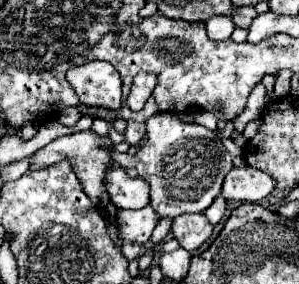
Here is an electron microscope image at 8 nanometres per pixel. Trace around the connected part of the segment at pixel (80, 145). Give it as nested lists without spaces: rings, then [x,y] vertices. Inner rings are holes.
[[[91,130],[85,132],[77,132],[77,134],[69,134],[69,136],[61,136],[53,142],[49,142],[49,146],[43,146],[41,150],[37,150],[35,154],[29,156],[29,170],[43,170],[55,162],[61,162],[63,158],[69,158],[69,162],[73,164],[79,180],[85,184],[85,194],[99,206],[105,208],[109,204],[109,194],[103,186],[103,176],[105,176],[105,166],[109,164],[109,148],[111,148],[111,140],[97,136]],[[103,148],[103,150],[101,150]]]

